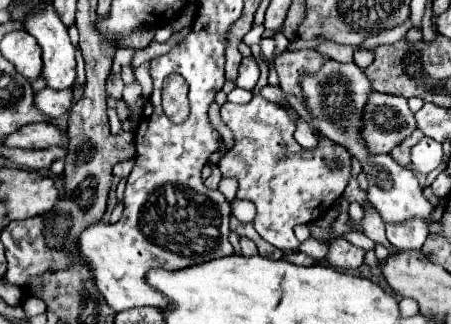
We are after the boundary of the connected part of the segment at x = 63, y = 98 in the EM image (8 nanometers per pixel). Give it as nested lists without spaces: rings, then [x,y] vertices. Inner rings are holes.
[[[44,88],[34,94],[34,106],[38,106],[38,110],[48,118],[60,118],[72,106],[72,88],[66,90]]]

